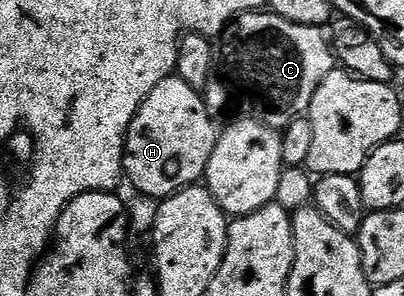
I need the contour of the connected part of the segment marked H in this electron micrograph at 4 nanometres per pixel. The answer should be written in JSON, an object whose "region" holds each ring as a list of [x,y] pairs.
{"region":[[[172,74],[148,94],[128,130],[126,156],[122,159],[125,179],[134,183],[136,191],[157,198],[197,185],[205,177],[219,135],[203,93]]]}

